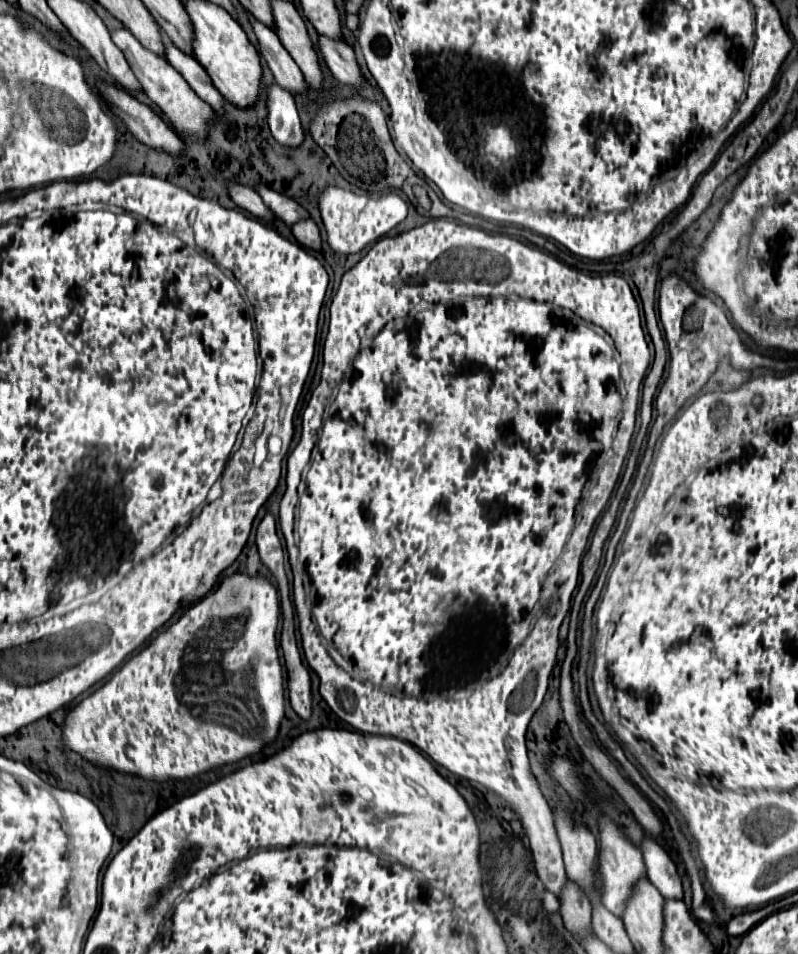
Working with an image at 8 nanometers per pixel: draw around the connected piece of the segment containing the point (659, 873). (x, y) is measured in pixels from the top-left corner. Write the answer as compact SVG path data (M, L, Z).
M645 837L641 845L641 853L647 865L649 881L659 889L659 893L667 899L683 899L683 885L677 873L675 863L669 859L663 847L659 847L653 839Z

